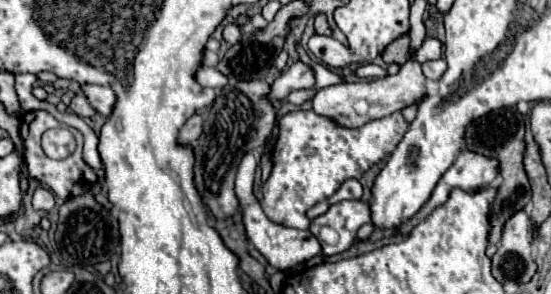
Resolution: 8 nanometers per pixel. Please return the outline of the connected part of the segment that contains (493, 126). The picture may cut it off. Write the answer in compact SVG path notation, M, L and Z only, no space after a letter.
M508 107L508 109L500 109L494 111L494 115L486 115L476 119L468 129L466 129L466 147L490 157L496 157L500 161L500 171L502 171L502 185L500 191L494 199L492 205L492 215L490 215L490 223L492 223L492 231L490 231L490 243L496 243L502 235L502 227L504 221L516 213L518 209L522 209L530 199L532 199L532 189L530 189L530 181L526 177L526 169L524 169L524 153L526 153L526 141L524 141L524 117L518 113L516 107Z

